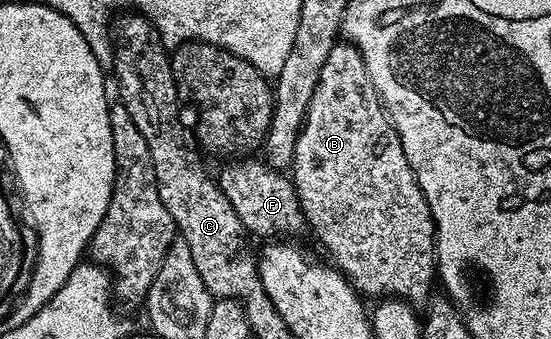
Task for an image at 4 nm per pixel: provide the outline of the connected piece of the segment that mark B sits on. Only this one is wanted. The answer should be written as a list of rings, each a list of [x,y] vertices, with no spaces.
[[[337,42],[326,58],[297,137],[290,178],[296,185],[305,224],[310,231],[312,227],[321,245],[332,254],[331,262],[361,296],[396,296],[413,305],[420,305],[433,294],[432,282],[435,284],[438,276],[436,227],[432,224],[432,214],[416,174],[406,161],[400,134],[380,102],[380,94],[374,89],[374,81],[370,81],[366,61],[362,61],[362,53],[355,43]]]

